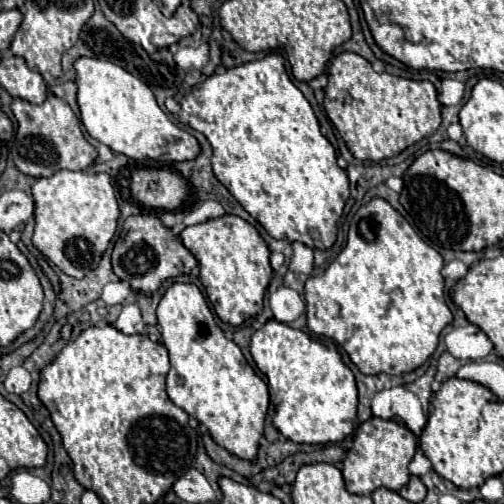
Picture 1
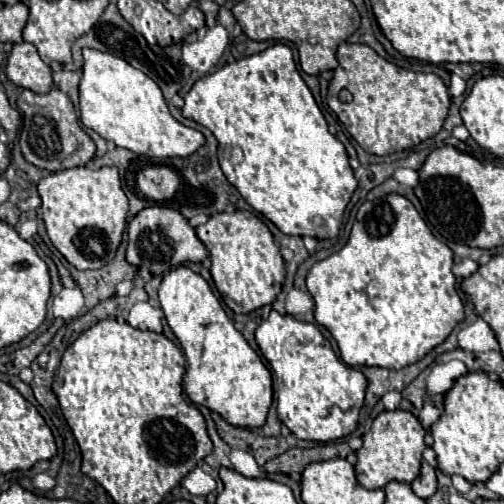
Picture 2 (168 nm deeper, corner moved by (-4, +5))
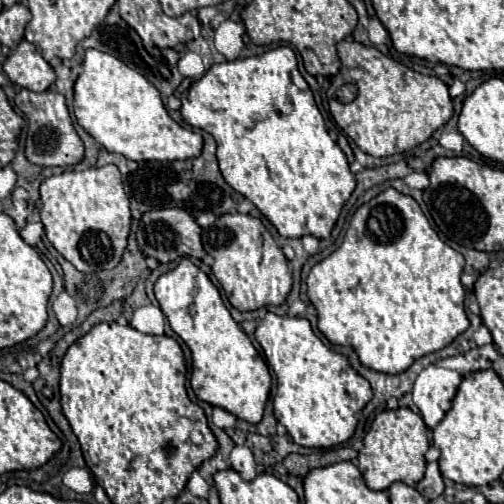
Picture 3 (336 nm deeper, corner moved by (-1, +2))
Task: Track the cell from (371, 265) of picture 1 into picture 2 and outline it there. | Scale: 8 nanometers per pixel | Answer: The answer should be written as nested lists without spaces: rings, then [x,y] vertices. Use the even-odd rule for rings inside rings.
[[[399,194],[363,202],[355,218],[343,250],[313,264],[307,274],[307,290],[315,300],[315,320],[337,340],[341,358],[349,366],[401,370],[425,358],[463,320],[463,304],[451,272],[453,252],[431,234],[415,206]]]

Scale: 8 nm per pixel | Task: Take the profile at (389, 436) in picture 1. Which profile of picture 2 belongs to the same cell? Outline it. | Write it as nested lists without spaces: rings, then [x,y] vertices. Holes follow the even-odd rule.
[[[393,410],[393,412],[381,412],[367,434],[363,434],[363,446],[357,450],[357,464],[355,464],[355,476],[357,482],[367,488],[383,488],[387,482],[407,482],[411,484],[421,466],[421,454],[425,450],[425,430],[419,424],[419,420],[405,410]]]

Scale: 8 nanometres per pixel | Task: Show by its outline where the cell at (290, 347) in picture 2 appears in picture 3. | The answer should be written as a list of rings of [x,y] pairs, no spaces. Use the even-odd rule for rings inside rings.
[[[266,313],[256,327],[256,341],[264,349],[266,363],[276,373],[278,391],[274,397],[274,417],[288,429],[288,435],[298,445],[314,449],[330,449],[334,445],[348,441],[358,425],[358,413],[372,399],[370,383],[352,369],[348,357],[326,347],[312,331],[310,321],[304,317],[288,317],[288,315],[280,317],[276,313]]]

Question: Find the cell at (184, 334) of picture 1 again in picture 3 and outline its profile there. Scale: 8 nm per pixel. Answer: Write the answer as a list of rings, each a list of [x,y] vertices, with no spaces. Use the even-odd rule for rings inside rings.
[[[182,257],[172,271],[158,277],[154,295],[174,333],[178,333],[192,351],[194,369],[190,383],[196,397],[210,405],[218,405],[248,423],[258,423],[272,385],[269,367],[248,335],[232,319],[210,277],[188,257]]]

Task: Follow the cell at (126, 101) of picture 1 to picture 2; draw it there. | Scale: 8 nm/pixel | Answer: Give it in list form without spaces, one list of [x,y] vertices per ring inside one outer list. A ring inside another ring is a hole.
[[[83,48],[83,58],[79,110],[85,128],[95,130],[101,138],[111,140],[121,148],[155,158],[185,158],[205,144],[205,136],[199,130],[187,128],[171,116],[159,86],[147,74],[107,52]]]

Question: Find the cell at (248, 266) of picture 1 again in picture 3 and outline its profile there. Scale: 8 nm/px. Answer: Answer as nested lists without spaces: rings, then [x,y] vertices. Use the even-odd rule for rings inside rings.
[[[228,213],[202,231],[202,245],[212,255],[212,273],[220,281],[228,301],[238,311],[254,311],[266,305],[282,305],[292,289],[288,259],[272,239],[270,231],[256,217]]]

